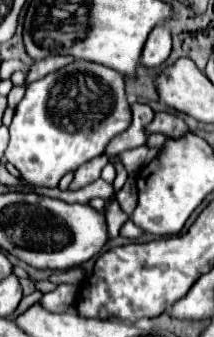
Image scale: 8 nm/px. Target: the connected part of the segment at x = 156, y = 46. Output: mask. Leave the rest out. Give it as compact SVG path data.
M155 26L151 30L145 46L143 46L143 64L147 68L155 68L167 60L171 52L171 32L167 26Z

